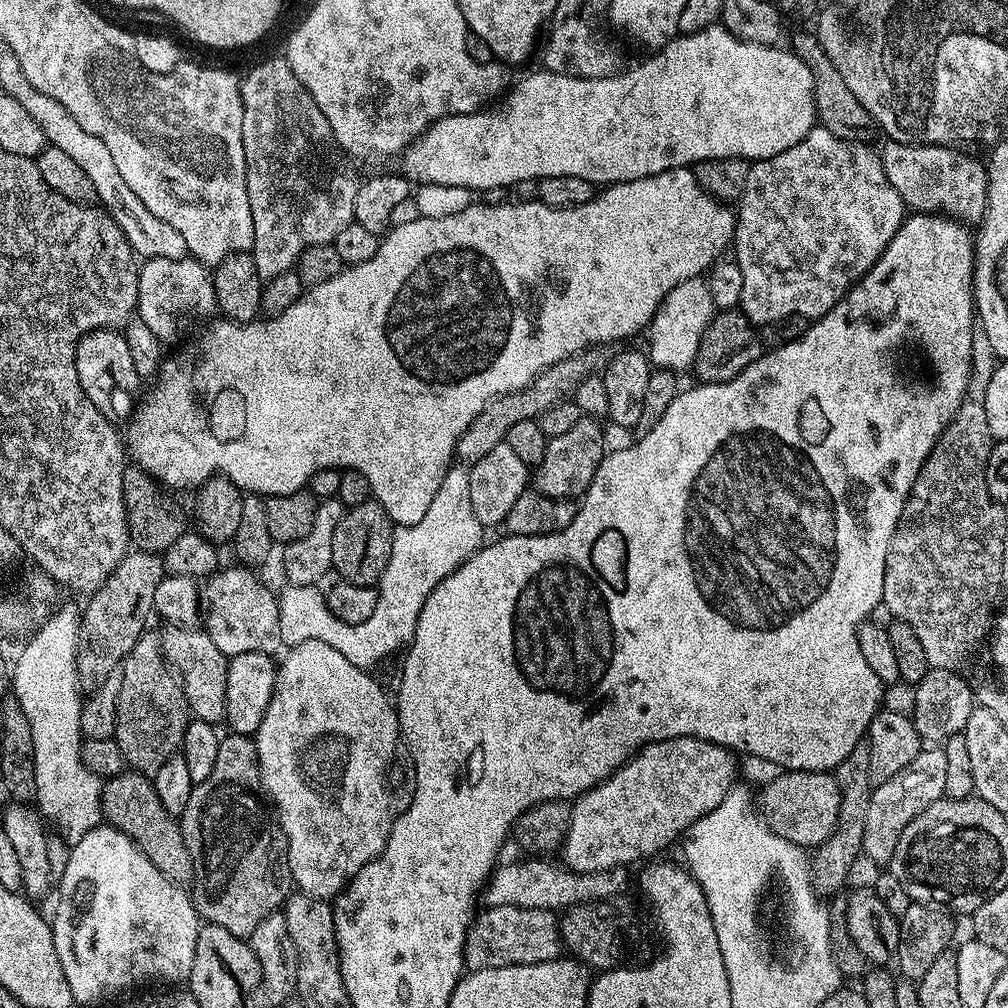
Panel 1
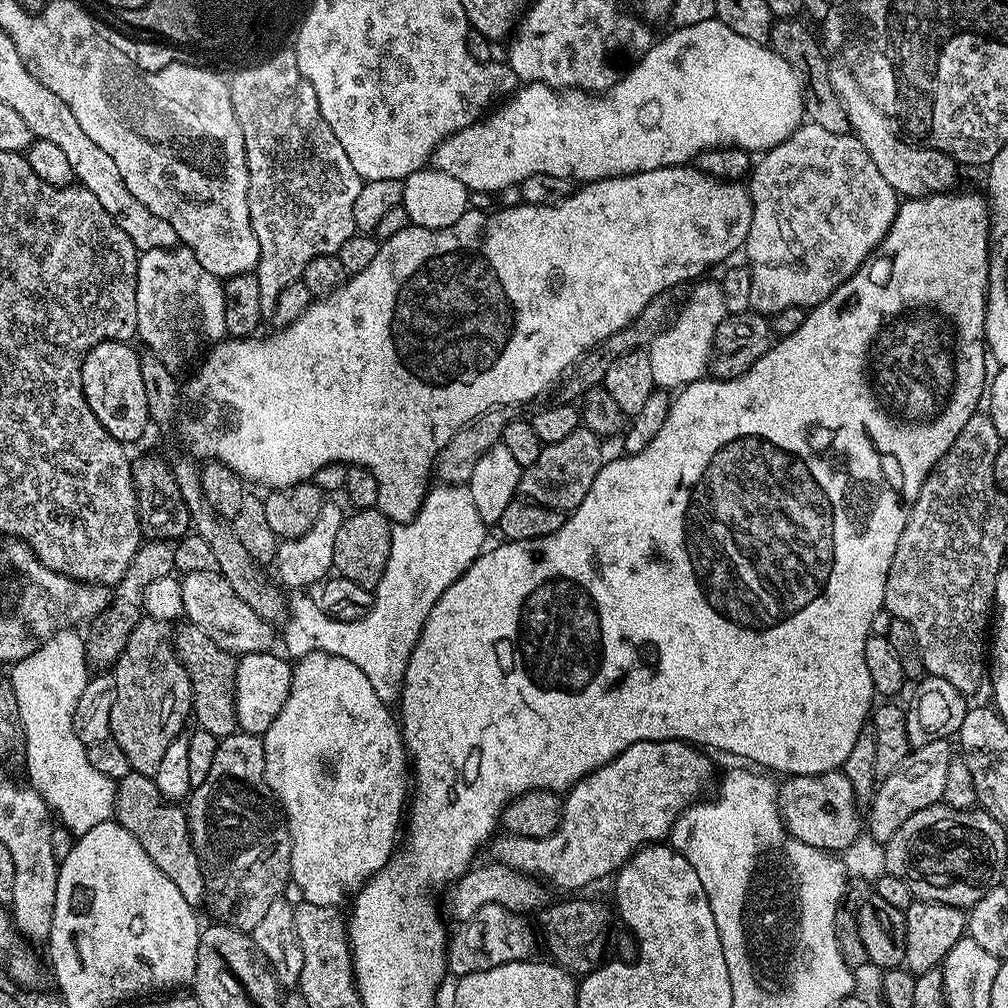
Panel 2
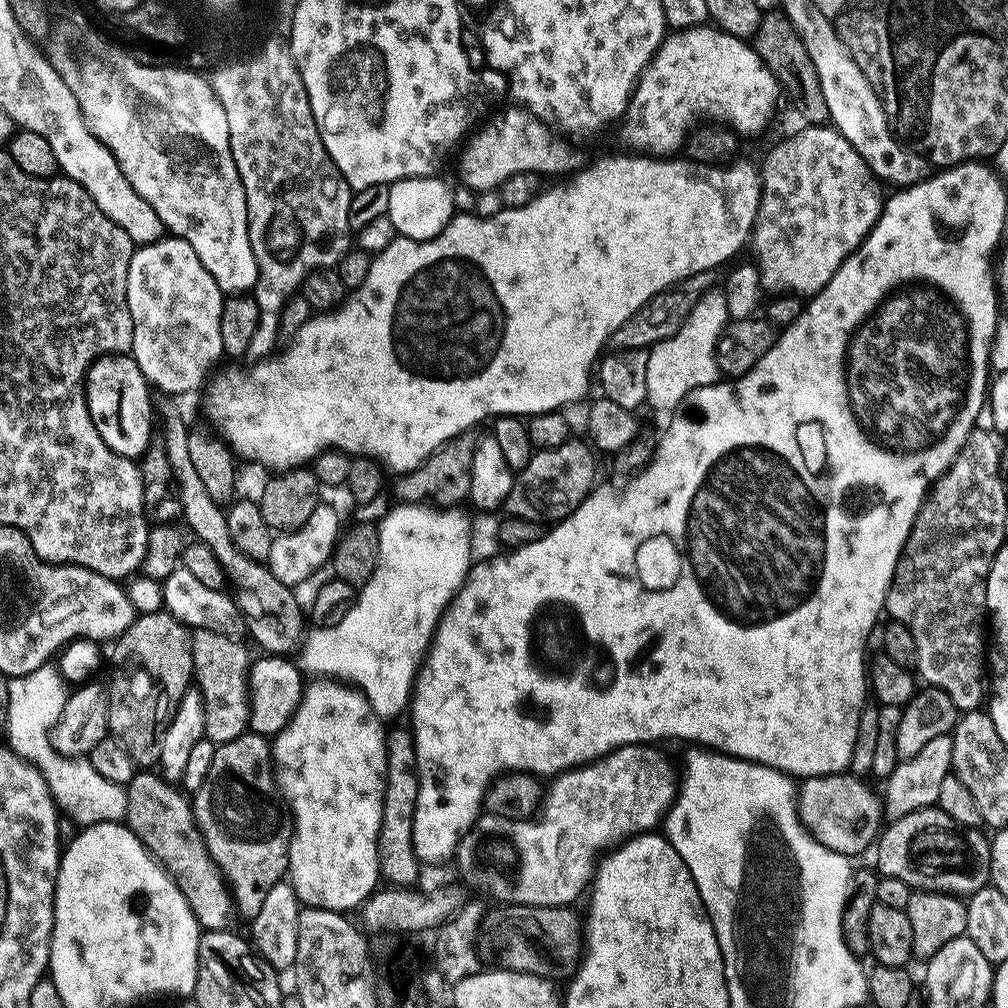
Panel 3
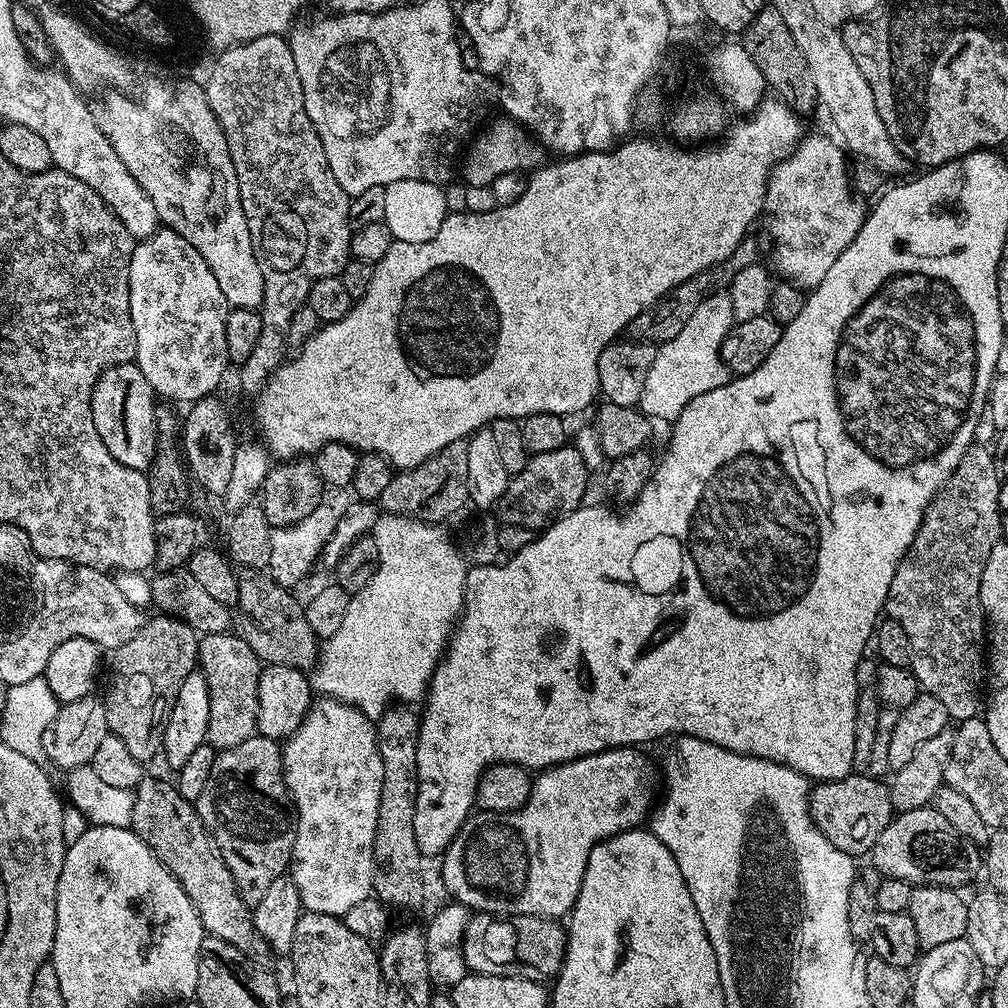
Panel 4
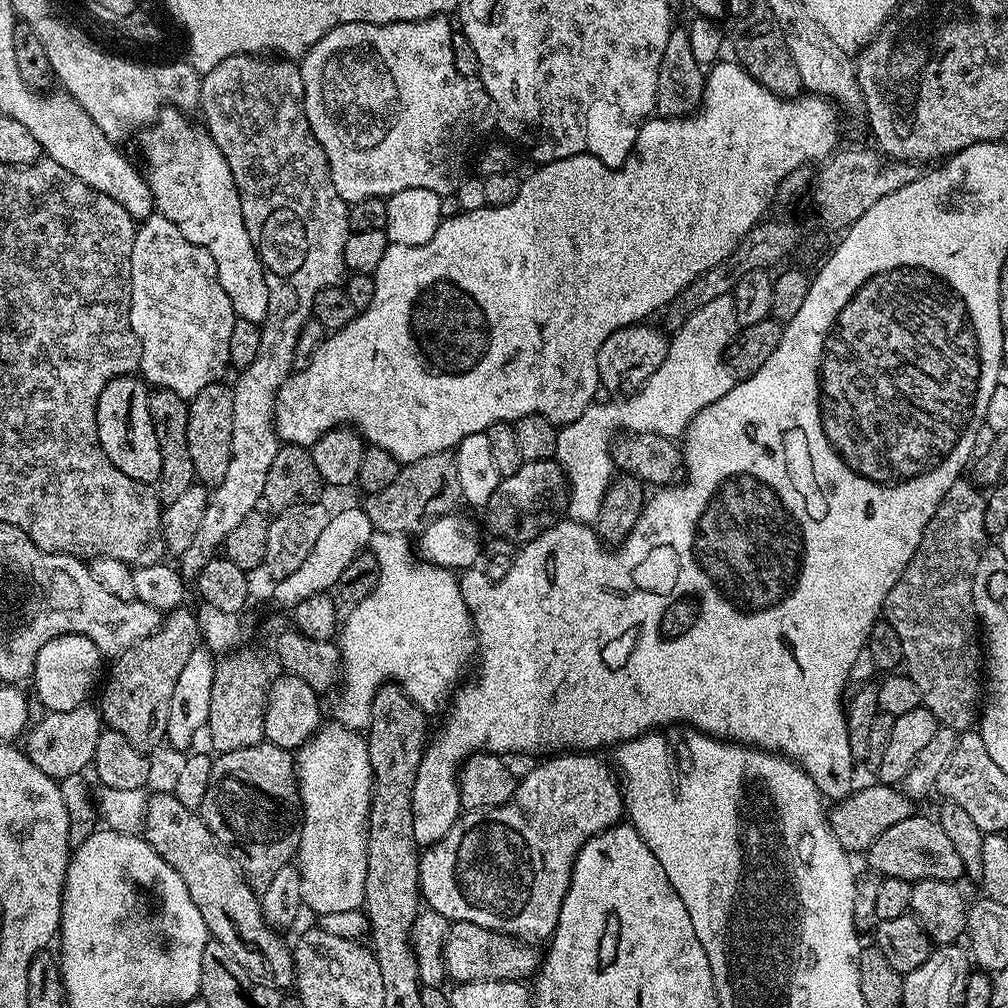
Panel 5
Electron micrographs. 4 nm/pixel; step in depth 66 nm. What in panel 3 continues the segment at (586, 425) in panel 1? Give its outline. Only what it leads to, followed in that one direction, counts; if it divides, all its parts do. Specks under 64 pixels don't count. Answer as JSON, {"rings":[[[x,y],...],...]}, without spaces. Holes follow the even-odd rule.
{"rings":[[[570,438],[557,448],[533,451],[530,462],[519,469],[503,511],[508,516],[521,516],[527,520],[559,522],[569,516],[589,494],[596,480],[597,453],[583,439]]]}

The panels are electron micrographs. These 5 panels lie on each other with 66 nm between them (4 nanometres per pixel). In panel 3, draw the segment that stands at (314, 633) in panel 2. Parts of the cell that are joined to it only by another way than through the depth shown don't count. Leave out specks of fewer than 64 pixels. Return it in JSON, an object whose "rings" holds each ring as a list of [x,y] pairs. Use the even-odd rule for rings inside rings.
{"rings":[[[407,502],[397,503],[397,508],[392,508],[385,514],[381,520],[378,520],[378,542],[380,543],[380,563],[377,564],[374,574],[368,580],[368,583],[359,589],[356,602],[352,609],[338,622],[329,628],[313,627],[303,637],[302,647],[299,649],[300,660],[298,664],[305,673],[316,672],[312,674],[321,674],[326,678],[341,678],[348,681],[351,685],[359,688],[364,697],[370,702],[374,714],[379,716],[381,721],[389,722],[395,716],[405,715],[406,709],[410,704],[412,686],[416,683],[416,674],[420,671],[420,665],[427,653],[428,645],[432,643],[432,633],[436,631],[436,625],[440,623],[440,618],[448,609],[449,602],[456,597],[456,591],[464,587],[464,579],[468,577],[470,569],[473,567],[472,560],[472,524],[468,521],[468,516],[463,512],[460,506],[433,506],[428,502],[419,504],[409,504]]]}

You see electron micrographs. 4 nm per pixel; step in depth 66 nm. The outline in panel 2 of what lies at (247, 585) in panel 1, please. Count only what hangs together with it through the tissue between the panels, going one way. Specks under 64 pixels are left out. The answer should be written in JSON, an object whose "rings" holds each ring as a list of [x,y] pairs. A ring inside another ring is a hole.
{"rings":[[[185,572],[180,580],[180,589],[187,623],[196,624],[209,634],[228,632],[226,647],[229,652],[267,652],[273,647],[273,625],[254,614],[254,610],[234,592],[234,586],[230,586],[219,572]]]}

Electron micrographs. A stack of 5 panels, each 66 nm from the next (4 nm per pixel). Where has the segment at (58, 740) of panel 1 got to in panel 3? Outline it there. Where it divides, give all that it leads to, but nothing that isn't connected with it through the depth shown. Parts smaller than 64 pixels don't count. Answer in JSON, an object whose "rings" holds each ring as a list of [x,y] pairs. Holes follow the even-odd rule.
{"rings":[[[47,662],[26,675],[10,678],[10,711],[7,714],[7,745],[32,764],[43,776],[57,809],[79,827],[117,823],[126,808],[125,787],[102,777],[87,757],[67,756],[52,744],[51,731],[60,720],[65,702],[70,695],[67,681],[59,667]]]}

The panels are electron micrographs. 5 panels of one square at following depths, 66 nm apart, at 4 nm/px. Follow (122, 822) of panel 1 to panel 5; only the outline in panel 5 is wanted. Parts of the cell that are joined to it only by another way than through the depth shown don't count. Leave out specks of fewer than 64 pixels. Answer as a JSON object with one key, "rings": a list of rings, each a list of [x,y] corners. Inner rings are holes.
{"rings":[[[171,791],[149,795],[142,836],[176,871],[178,878],[186,882],[186,890],[190,890],[190,898],[194,898],[202,922],[206,922],[209,937],[226,946],[257,980],[277,990],[291,989],[294,965],[289,945],[284,945],[280,937],[283,935],[264,921],[259,895],[244,881],[239,866],[221,848],[199,811],[182,806]]]}

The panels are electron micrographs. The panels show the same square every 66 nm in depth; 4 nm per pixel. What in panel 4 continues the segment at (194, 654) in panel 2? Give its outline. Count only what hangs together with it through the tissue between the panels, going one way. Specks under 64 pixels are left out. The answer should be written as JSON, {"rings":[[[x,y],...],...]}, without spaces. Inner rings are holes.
{"rings":[[[231,631],[209,632],[199,637],[199,671],[206,678],[210,690],[210,726],[207,743],[217,750],[233,748],[238,742],[257,735],[258,722],[258,678],[262,662],[254,654],[251,643]]]}

